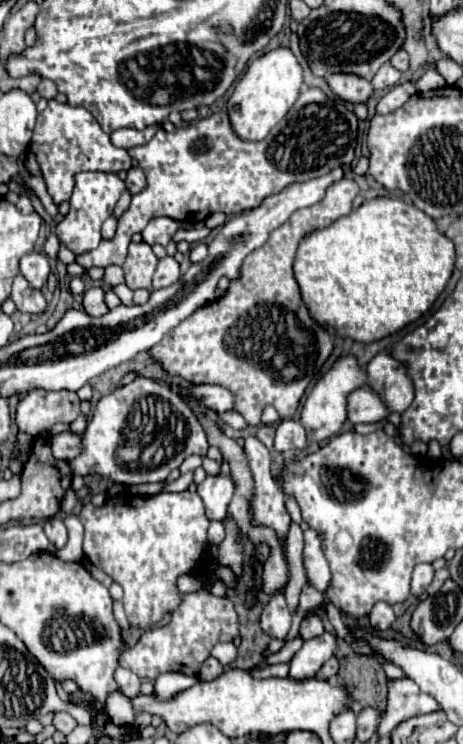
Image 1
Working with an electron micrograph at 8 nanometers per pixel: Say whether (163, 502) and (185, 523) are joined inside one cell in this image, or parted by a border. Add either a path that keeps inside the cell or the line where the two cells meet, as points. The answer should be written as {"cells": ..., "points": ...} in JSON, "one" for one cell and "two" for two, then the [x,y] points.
{"cells":"one","points":[[168,520]]}

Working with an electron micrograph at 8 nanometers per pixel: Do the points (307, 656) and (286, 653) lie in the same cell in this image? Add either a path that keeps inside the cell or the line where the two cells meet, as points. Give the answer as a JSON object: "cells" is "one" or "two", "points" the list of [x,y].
{"cells":"two","points":[[289,663],[292,660],[292,657],[294,657],[294,655],[302,648],[303,641]]}

